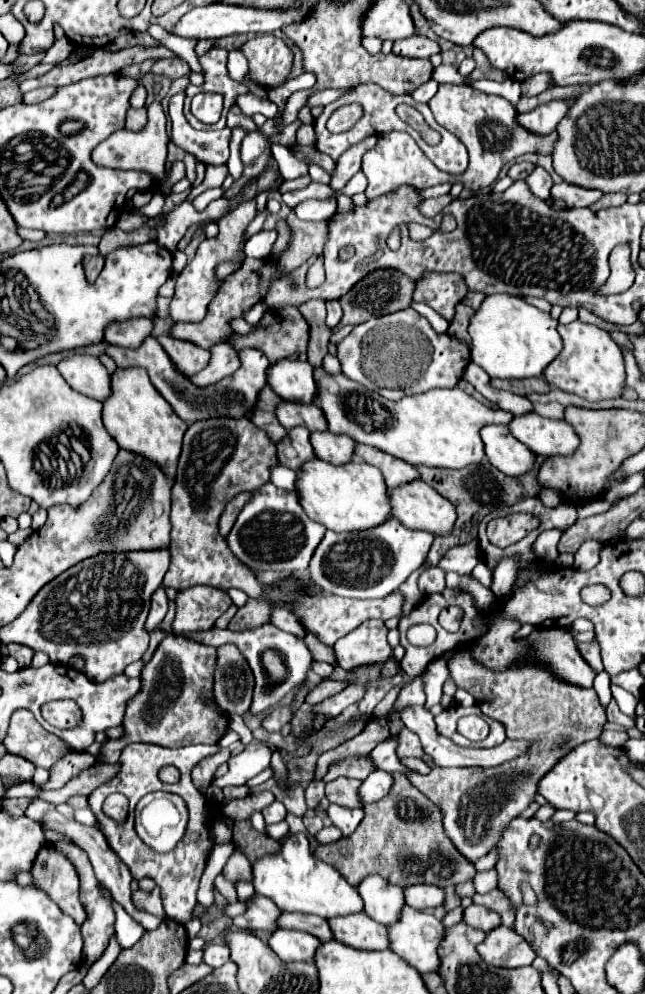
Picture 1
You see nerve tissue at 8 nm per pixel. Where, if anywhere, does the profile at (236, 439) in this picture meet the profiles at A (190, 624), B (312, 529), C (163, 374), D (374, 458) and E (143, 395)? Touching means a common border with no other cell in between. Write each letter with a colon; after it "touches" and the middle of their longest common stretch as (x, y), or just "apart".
A: touches (203, 584)
B: touches (235, 555)
C: touches (218, 416)
D: apart
E: touches (180, 451)

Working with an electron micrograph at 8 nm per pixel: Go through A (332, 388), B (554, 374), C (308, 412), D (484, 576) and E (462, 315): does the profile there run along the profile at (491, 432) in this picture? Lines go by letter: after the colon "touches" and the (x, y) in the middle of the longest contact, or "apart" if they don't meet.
A: touches (481, 437)
B: apart
C: apart
D: apart
E: apart

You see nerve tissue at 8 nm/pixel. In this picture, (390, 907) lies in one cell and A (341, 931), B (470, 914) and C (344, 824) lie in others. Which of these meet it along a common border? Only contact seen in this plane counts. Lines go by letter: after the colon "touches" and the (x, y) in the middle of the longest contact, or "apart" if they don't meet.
A: touches (373, 919)
B: apart
C: apart

